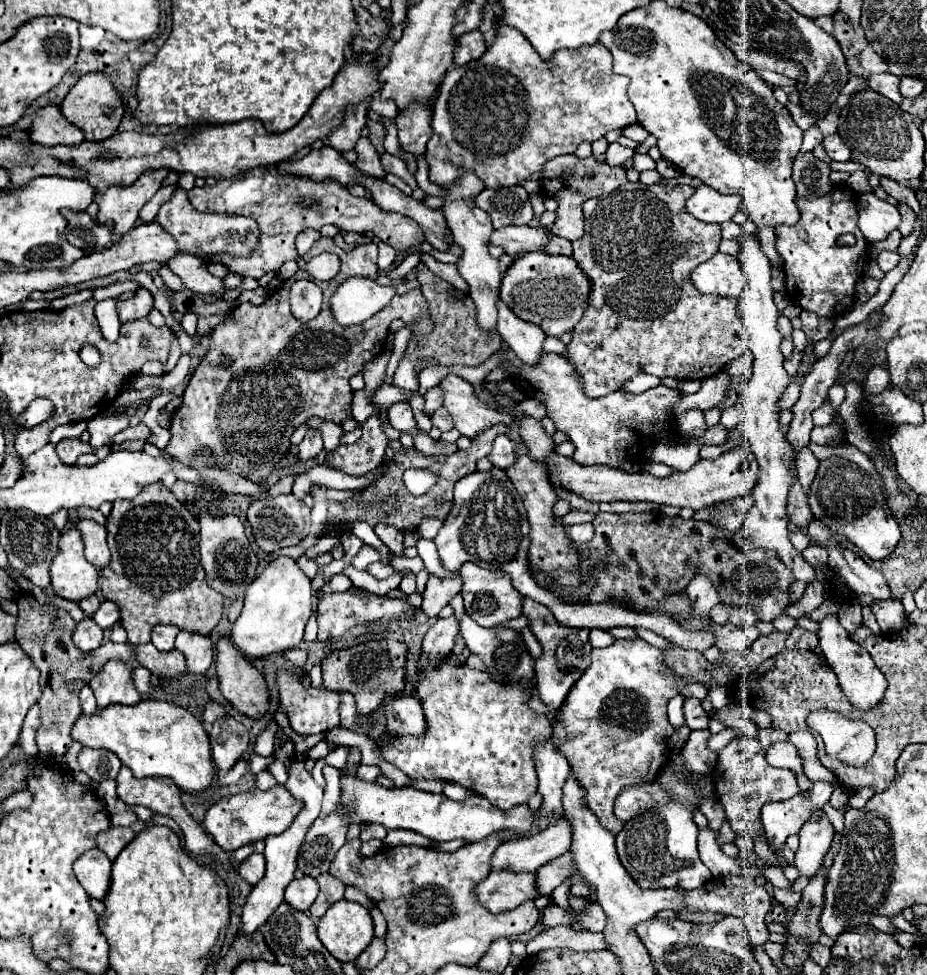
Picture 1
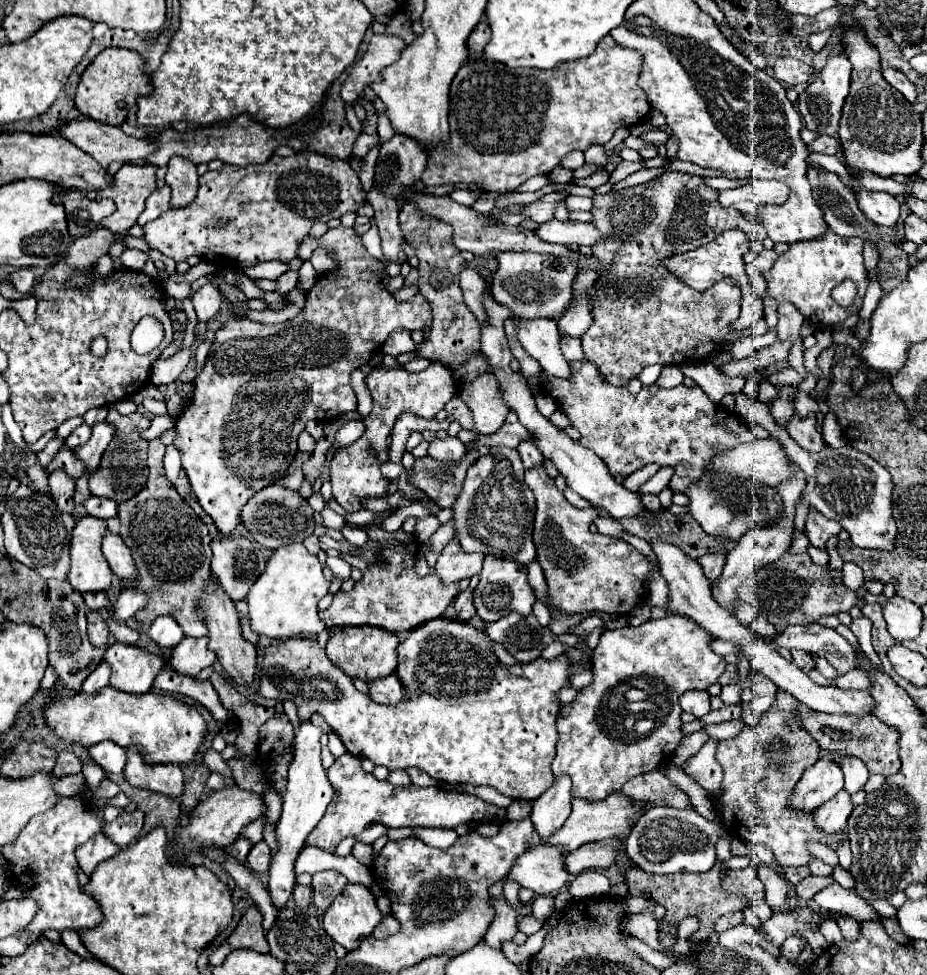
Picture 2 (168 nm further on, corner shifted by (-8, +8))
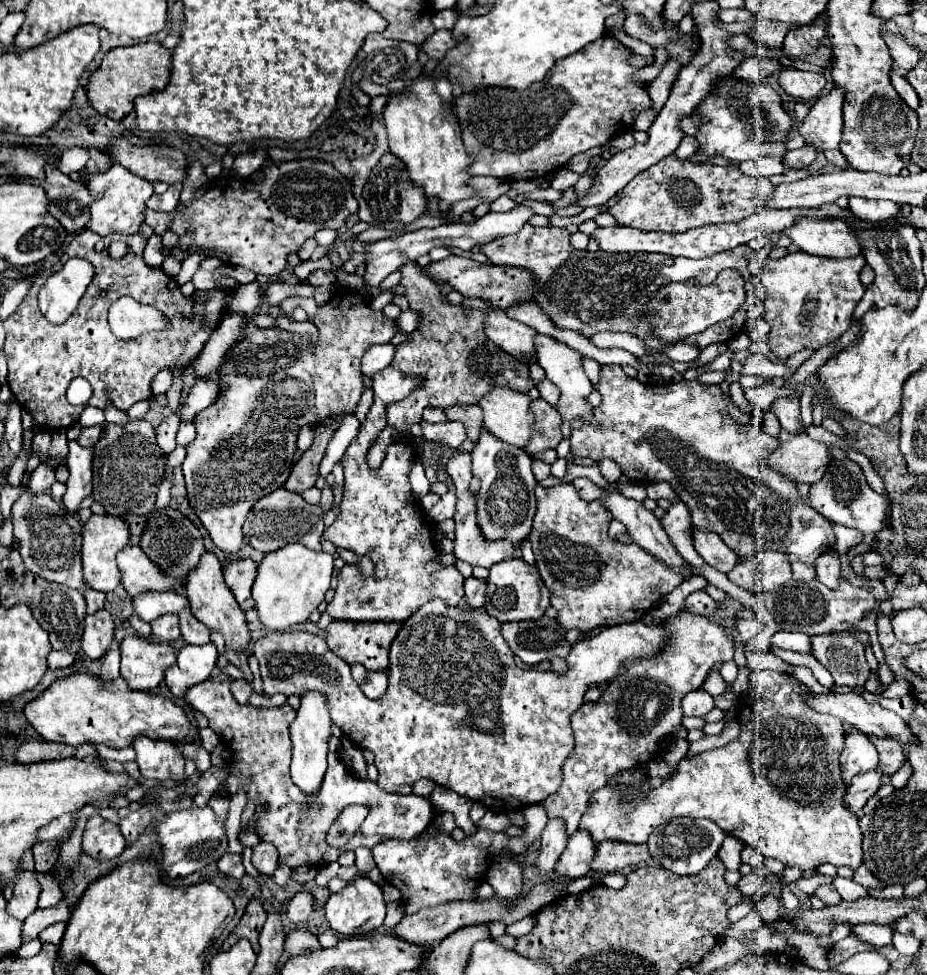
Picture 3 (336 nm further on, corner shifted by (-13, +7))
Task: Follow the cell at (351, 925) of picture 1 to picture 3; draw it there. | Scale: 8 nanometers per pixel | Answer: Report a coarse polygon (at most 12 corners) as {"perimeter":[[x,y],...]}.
{"perimeter":[[369,877],[349,881],[325,903],[339,935],[383,925],[383,891]]}

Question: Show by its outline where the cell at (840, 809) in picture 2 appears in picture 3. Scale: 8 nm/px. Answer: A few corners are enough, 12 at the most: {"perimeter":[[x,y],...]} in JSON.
{"perimeter":[[881,771],[855,775],[845,797],[849,809],[861,807],[885,783]]}

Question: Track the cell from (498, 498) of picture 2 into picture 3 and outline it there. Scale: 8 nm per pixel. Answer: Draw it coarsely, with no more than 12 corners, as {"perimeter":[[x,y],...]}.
{"perimeter":[[481,429],[477,521],[489,541],[531,533],[531,457]]}

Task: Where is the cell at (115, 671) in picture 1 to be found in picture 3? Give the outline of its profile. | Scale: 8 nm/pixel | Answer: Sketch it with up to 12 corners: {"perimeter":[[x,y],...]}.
{"perimeter":[[129,635],[121,677],[131,689],[155,689],[177,651]]}

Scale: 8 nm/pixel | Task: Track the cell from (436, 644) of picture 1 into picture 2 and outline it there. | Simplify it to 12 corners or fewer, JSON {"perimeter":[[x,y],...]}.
{"perimeter":[[460,592],[454,600],[456,620],[468,622],[476,616],[472,592]]}

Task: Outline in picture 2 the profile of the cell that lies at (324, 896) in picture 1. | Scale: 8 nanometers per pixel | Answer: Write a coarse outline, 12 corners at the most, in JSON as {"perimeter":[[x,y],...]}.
{"perimeter":[[336,870],[316,872],[316,908],[328,910],[348,884]]}

